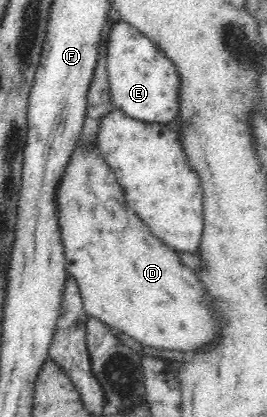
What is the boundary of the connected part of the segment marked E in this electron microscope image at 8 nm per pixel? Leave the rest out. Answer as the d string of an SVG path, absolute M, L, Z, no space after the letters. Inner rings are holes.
M111 19L105 29L106 72L111 101L126 116L146 123L167 124L178 116L178 71L168 57L138 29L124 21Z

